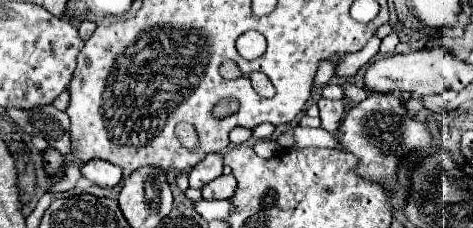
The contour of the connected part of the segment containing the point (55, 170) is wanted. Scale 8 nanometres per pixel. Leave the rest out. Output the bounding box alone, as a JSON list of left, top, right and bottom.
[44,148,64,176]

